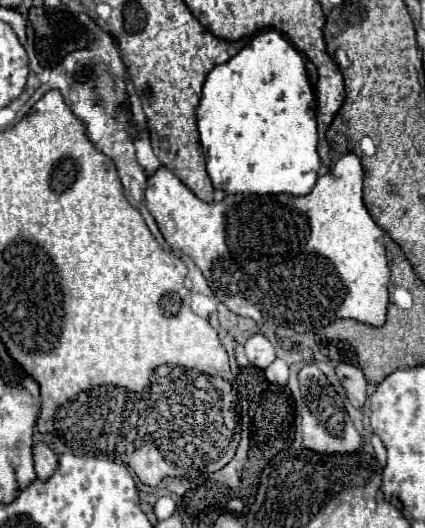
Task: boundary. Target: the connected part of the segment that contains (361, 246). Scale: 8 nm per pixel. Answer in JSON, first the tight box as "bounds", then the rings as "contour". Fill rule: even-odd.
{"bounds":[146,153,390,333],"contour":[[[348,153],[326,175],[318,177],[308,195],[226,195],[220,203],[204,203],[172,171],[160,167],[148,179],[146,205],[168,245],[186,253],[200,267],[214,295],[236,315],[270,327],[292,329],[294,333],[316,333],[338,319],[356,319],[382,327],[388,307],[390,269],[382,239],[384,231],[374,223],[362,201],[362,177],[360,159]],[[168,221],[176,225],[176,231],[166,229]]]}

